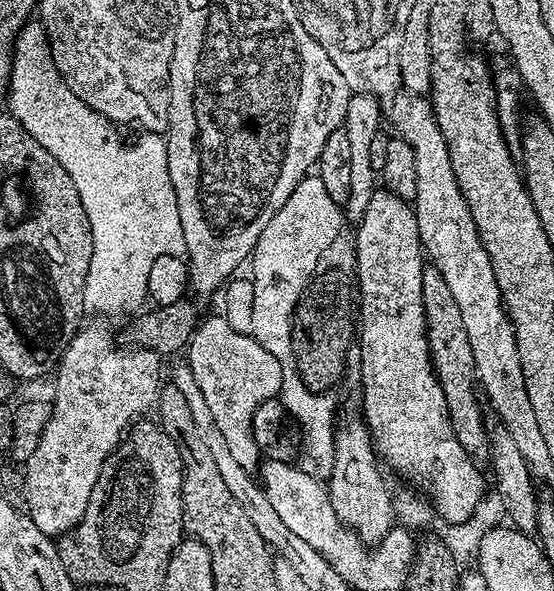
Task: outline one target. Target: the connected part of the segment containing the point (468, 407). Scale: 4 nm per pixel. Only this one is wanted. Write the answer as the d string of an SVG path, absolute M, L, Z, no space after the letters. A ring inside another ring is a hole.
M433 264L424 267L422 272L422 306L426 314L427 343L430 344L432 363L445 392L448 417L451 419L455 438L468 454L483 460L491 452L490 431L477 398L478 373L473 348L461 317L461 308L449 291L440 270Z

